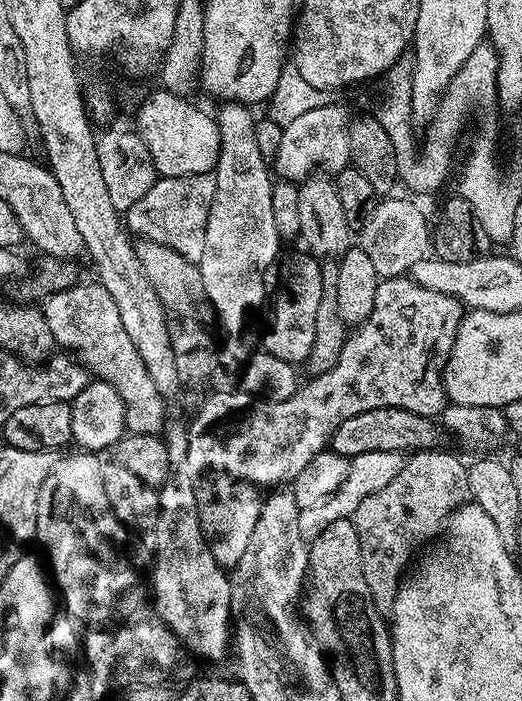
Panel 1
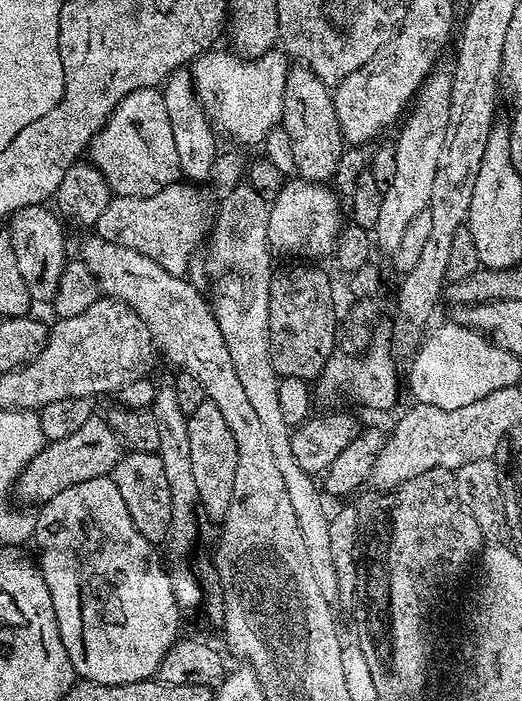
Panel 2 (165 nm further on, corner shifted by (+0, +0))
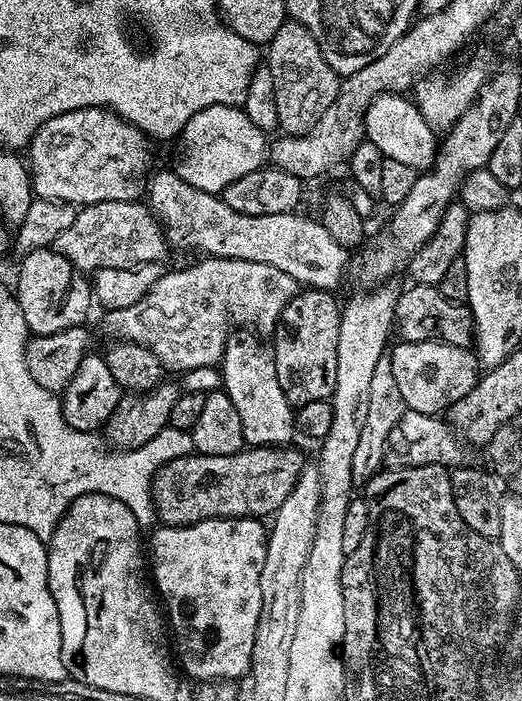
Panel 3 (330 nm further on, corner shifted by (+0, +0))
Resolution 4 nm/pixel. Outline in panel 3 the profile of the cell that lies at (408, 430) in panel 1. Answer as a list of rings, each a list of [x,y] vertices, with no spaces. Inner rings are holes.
[[[277,446],[274,448],[245,447],[242,452],[225,456],[202,456],[193,454],[174,458],[166,462],[152,479],[152,501],[156,507],[156,520],[161,525],[186,526],[203,520],[213,520],[223,516],[250,516],[268,518],[286,502],[286,494],[294,490],[296,480],[306,465],[306,459],[296,446]]]

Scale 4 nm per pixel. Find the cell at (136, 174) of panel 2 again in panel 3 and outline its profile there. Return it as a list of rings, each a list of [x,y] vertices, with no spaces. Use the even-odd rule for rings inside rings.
[[[106,108],[70,110],[66,114],[50,118],[26,145],[26,167],[30,173],[35,199],[60,201],[73,206],[97,204],[107,200],[132,200],[137,197],[136,180],[143,181],[150,172],[148,167],[152,164],[152,152],[148,149],[148,144],[149,137],[135,124],[123,120]]]

